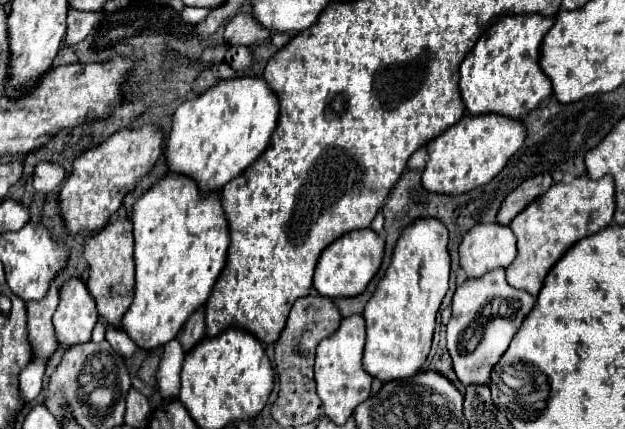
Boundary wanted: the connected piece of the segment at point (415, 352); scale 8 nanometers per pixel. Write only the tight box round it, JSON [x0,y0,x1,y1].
[362,220,450,382]

